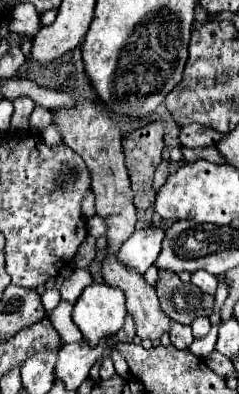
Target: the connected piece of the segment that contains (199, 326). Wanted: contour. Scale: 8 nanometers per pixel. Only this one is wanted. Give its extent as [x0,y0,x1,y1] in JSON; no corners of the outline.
[192,317,210,339]

